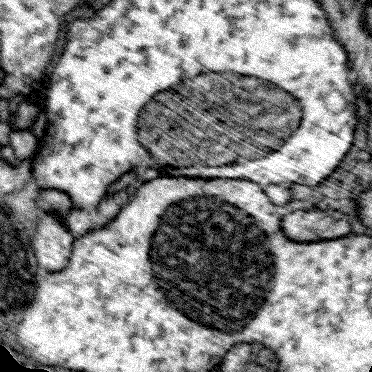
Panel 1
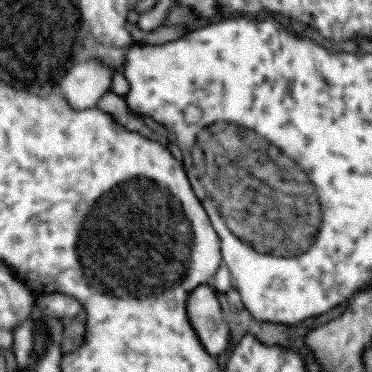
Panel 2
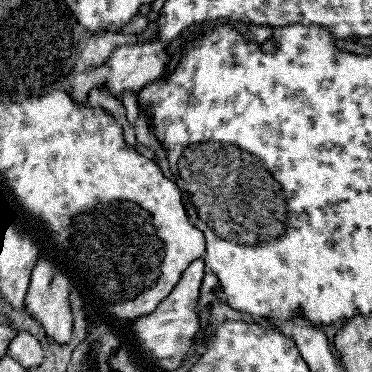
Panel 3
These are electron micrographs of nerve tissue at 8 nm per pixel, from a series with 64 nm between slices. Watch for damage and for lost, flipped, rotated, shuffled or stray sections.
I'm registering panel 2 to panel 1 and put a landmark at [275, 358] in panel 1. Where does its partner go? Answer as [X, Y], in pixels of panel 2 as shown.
[73, 340]

